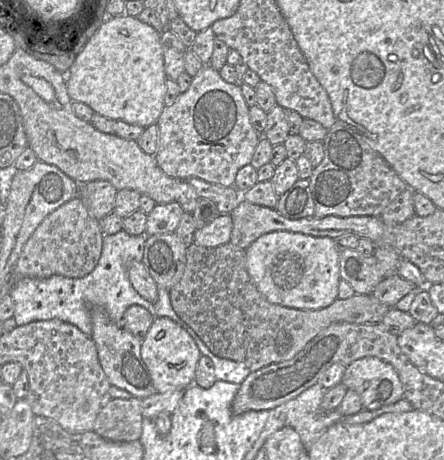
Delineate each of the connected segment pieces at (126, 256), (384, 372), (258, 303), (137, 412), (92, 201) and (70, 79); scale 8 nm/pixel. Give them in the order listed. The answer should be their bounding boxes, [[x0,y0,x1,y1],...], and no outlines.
[[9,230,153,336],[341,356,403,410],[169,243,390,372],[92,398,142,442],[78,180,117,221],[64,16,166,128]]

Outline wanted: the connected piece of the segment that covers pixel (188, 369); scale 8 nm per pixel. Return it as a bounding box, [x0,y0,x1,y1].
[140,317,202,392]

